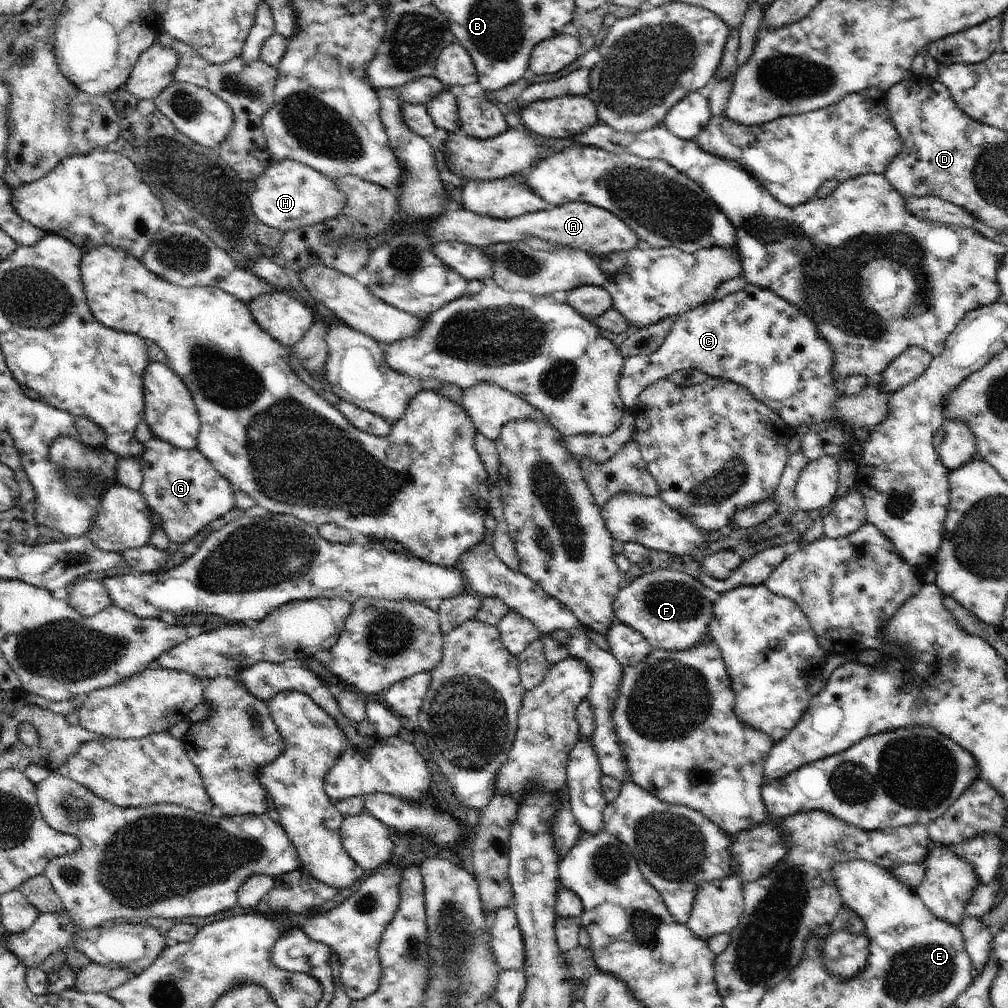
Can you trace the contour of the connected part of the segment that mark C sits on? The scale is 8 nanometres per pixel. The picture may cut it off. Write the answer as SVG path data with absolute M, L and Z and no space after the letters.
M748 283L741 291L682 313L673 322L670 334L666 335L662 346L655 353L647 357L636 355L625 359L618 386L622 402L629 410L635 405L637 396L653 382L668 378L682 369L696 369L710 377L729 380L747 388L760 402L777 412L790 428L809 426L820 421L840 423L847 436L846 450L855 454L861 451L861 444L866 440L870 429L846 427L835 416L834 404L844 394L844 388L838 387L834 382L834 361L830 345L821 337L810 317L771 290Z

